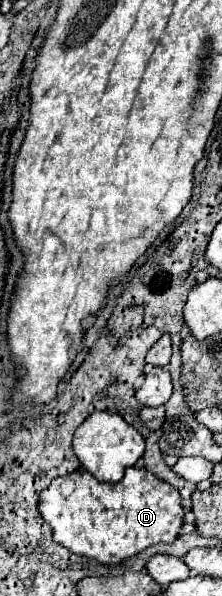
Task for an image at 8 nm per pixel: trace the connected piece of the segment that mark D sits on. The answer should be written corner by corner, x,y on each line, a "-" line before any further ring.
128,467
124,477
118,483
102,483
92,477
88,471
74,471
66,477
58,477
50,483
48,489
40,493
38,509
44,521
52,527
56,543
68,547
76,555
84,555
96,559
102,565
118,565
126,557
132,557
156,543
172,543
182,527
184,509
180,505
178,491
166,481
158,479
146,469

